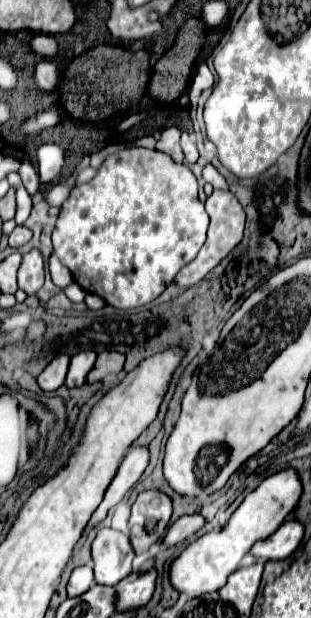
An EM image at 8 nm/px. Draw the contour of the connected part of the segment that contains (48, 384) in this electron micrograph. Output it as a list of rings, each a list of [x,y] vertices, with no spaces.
[[[62,354],[62,356],[56,356],[46,368],[44,372],[38,376],[38,384],[42,390],[46,392],[52,392],[56,388],[60,388],[66,380],[66,372],[68,372],[68,362],[70,362],[70,356]]]

